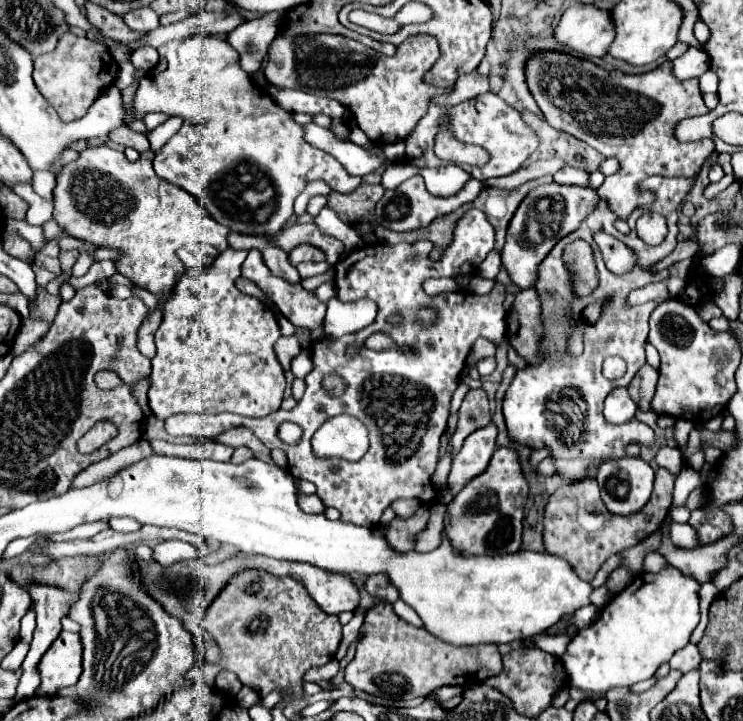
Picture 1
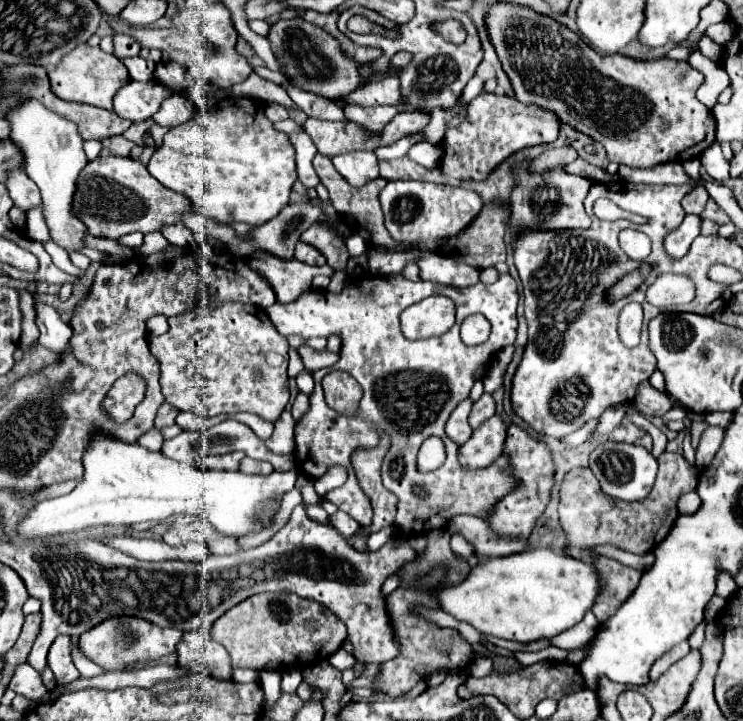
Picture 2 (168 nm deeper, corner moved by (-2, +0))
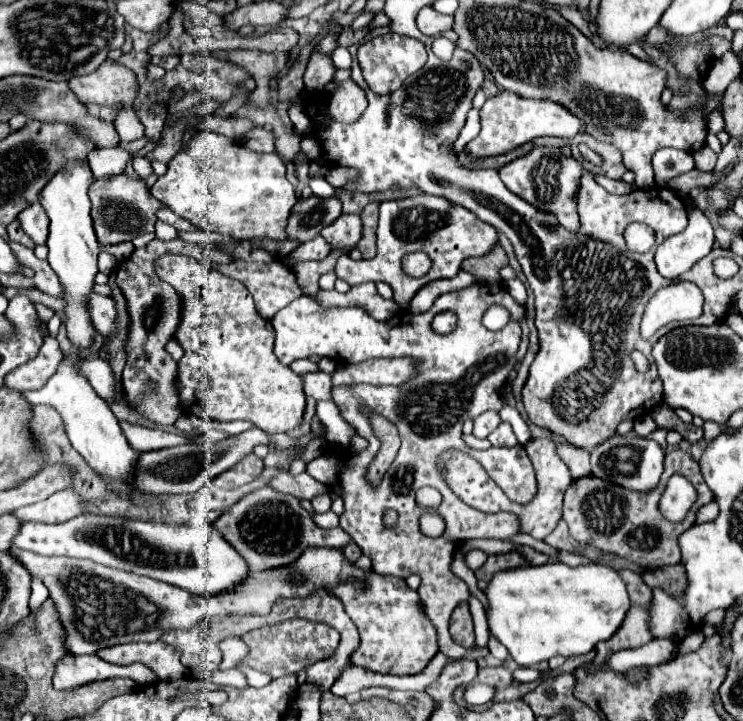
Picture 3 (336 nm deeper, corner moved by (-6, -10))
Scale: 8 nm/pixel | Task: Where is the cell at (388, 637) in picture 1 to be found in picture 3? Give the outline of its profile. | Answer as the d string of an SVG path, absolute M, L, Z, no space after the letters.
M458 605L458 609L454 609L452 619L450 619L450 635L454 639L454 643L462 645L462 647L474 647L474 625L472 625L472 615L468 611L468 605Z

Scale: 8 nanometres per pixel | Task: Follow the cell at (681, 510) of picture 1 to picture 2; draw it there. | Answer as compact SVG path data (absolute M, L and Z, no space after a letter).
M690 491L690 493L682 495L680 501L678 501L678 511L680 513L694 513L698 507L700 507L700 497L698 497L696 491Z

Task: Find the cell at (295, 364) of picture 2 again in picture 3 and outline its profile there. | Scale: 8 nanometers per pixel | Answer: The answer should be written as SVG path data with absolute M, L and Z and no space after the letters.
M322 371L304 375L304 393L316 401L332 399L332 377Z

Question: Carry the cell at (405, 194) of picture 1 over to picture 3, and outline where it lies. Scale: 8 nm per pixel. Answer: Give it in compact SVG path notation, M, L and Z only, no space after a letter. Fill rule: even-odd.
M418 195L410 199L398 199L398 201L384 201L380 203L380 223L378 223L378 253L372 259L360 259L352 261L348 255L342 255L334 267L336 277L344 279L350 285L360 285L366 281L384 281L394 291L394 301L400 309L406 309L410 299L418 289L422 289L426 283L454 277L461 269L464 257L480 257L486 255L498 245L498 231L480 221L474 213L468 209L454 205L442 197L434 195ZM424 251L430 255L434 265L440 265L440 269L432 267L424 277L410 279L402 273L400 259L406 253Z

